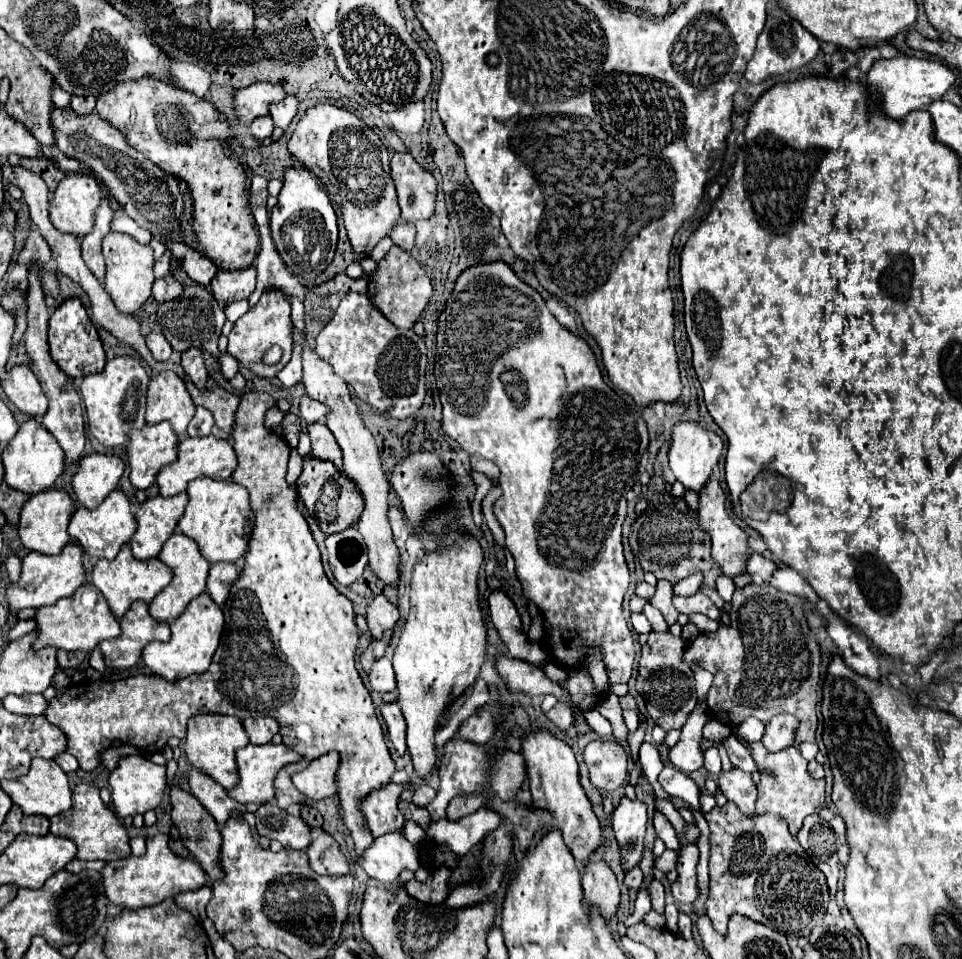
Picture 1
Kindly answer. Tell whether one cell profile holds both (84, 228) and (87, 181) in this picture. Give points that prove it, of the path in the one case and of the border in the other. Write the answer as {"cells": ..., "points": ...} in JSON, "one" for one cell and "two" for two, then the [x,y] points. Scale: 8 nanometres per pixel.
{"cells":"one","points":[[81,183]]}

